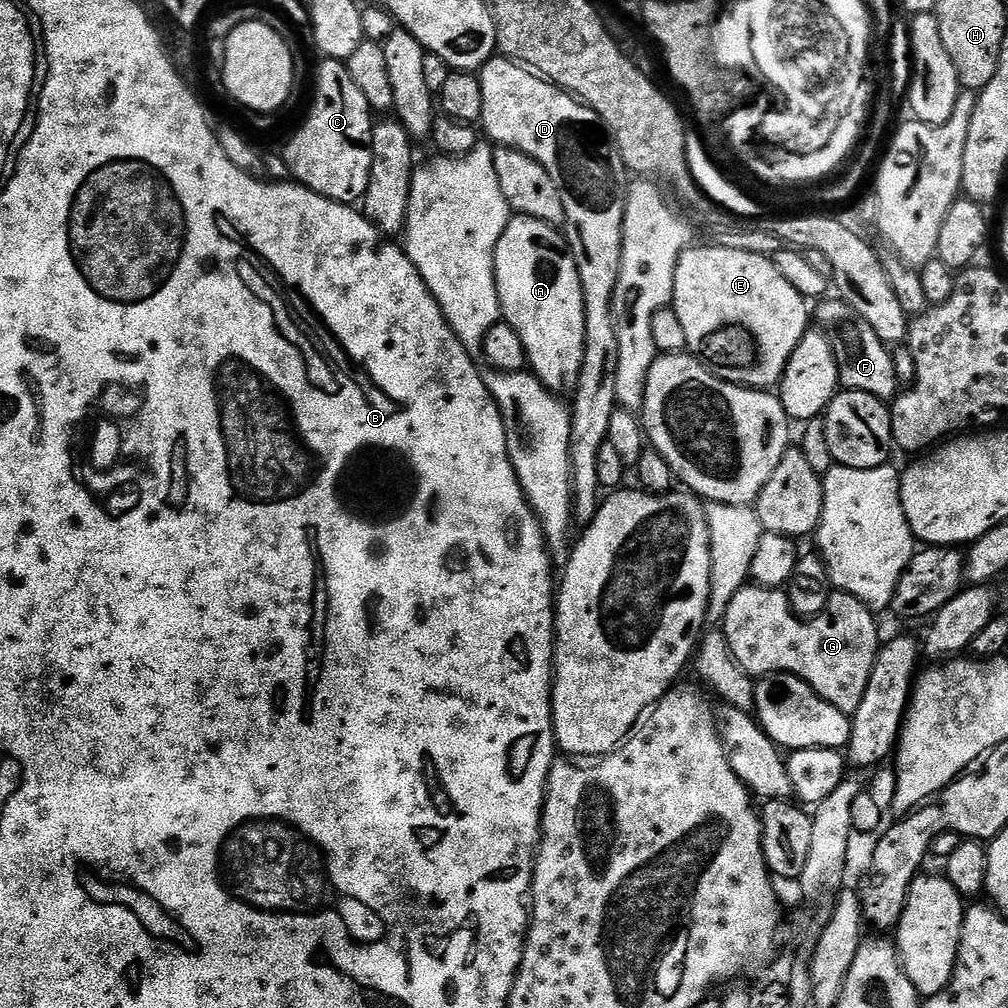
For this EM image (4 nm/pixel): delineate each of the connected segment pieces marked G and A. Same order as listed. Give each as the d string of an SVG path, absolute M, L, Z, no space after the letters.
M745 586L730 598L730 606L722 621L722 630L728 639L732 657L741 670L753 678L763 678L773 674L787 674L805 680L826 702L842 710L850 718L866 694L866 682L870 682L870 670L880 653L882 637L876 629L877 617L858 598L845 592L833 591L828 605L818 616L804 618L792 611L787 591L778 588Z
M513 215L508 221L502 238L498 238L496 285L503 323L514 326L514 330L518 330L518 338L522 338L522 346L526 346L527 367L532 375L537 376L554 393L571 394L576 391L582 370L586 310L576 259L570 251L567 239L560 231L559 227L542 222L538 218Z

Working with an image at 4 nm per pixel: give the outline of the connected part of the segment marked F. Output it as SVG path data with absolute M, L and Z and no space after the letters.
M824 298L817 304L820 305L814 308L814 320L820 323L817 324L819 331L827 336L832 347L840 371L840 388L874 394L879 400L891 401L897 395L898 383L889 345L884 344L878 334L874 334L874 326L870 326L870 322L866 322L866 318L859 316L844 300Z

